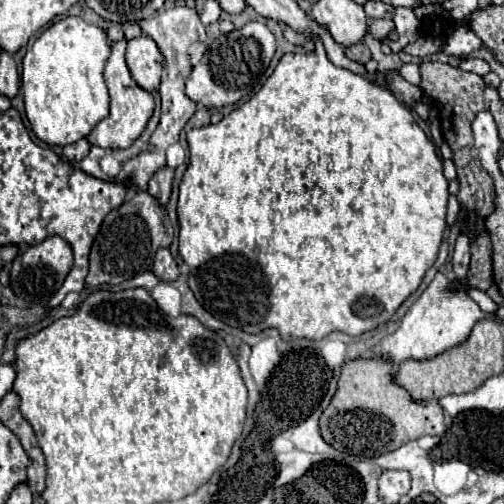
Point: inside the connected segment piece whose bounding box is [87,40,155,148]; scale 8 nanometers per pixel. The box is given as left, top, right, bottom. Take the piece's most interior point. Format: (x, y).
(131, 107)

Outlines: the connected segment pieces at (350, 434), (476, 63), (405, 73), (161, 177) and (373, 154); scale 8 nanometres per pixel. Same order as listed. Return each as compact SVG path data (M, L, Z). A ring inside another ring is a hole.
M359 358L343 366L337 394L319 418L323 440L339 452L353 456L381 456L397 450L409 440L421 436L439 436L445 432L443 410L437 402L415 402L407 390L397 386L391 376L391 364L377 358Z
M463 60L463 62L459 64L459 68L461 68L461 70L475 72L475 74L479 74L479 76L485 76L485 74L489 72L487 62L483 62L483 60Z
M403 64L401 72L399 72L409 84L419 86L421 84L421 76L419 76L419 66L417 64Z
M165 166L161 170L157 170L157 174L153 174L153 178L149 180L149 194L153 194L163 206L169 202L171 196L171 184L173 184L173 168Z
M310 39L315 45L311 54L285 54L275 72L267 78L263 88L247 100L243 106L225 116L219 124L193 128L187 132L189 144L189 166L179 186L179 254L191 268L189 288L201 306L219 318L221 322L243 328L249 334L259 334L265 328L277 328L285 342L293 338L321 340L331 332L345 332L349 336L361 336L391 320L397 308L419 288L425 272L435 264L437 252L447 228L447 180L443 176L443 164L429 142L425 132L419 128L411 112L395 98L389 88L375 84L373 80L353 74L345 68L337 68L329 62L320 39ZM413 202L421 202L421 230L417 230L417 214L413 214Z

